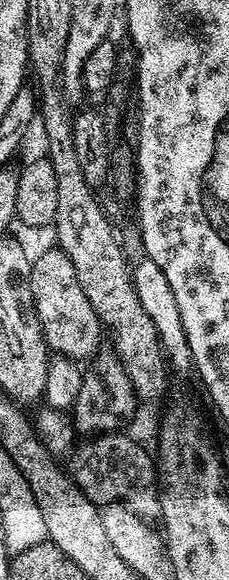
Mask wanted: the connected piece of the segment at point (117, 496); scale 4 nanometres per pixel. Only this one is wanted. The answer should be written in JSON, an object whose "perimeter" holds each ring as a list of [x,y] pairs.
{"perimeter":[[[115,432],[100,434],[83,442],[86,443],[82,447],[79,445],[72,454],[72,477],[88,500],[100,508],[121,503],[147,520],[157,519],[161,515],[162,499],[156,462],[136,439],[129,438],[126,432]]]}

